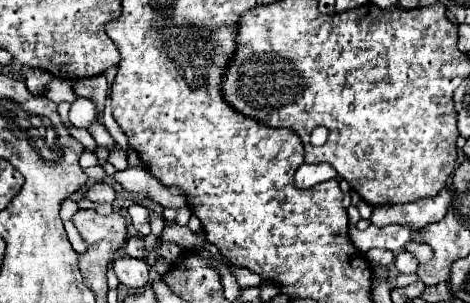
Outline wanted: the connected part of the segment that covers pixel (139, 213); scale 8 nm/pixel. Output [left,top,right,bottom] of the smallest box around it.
[129,205,151,235]

